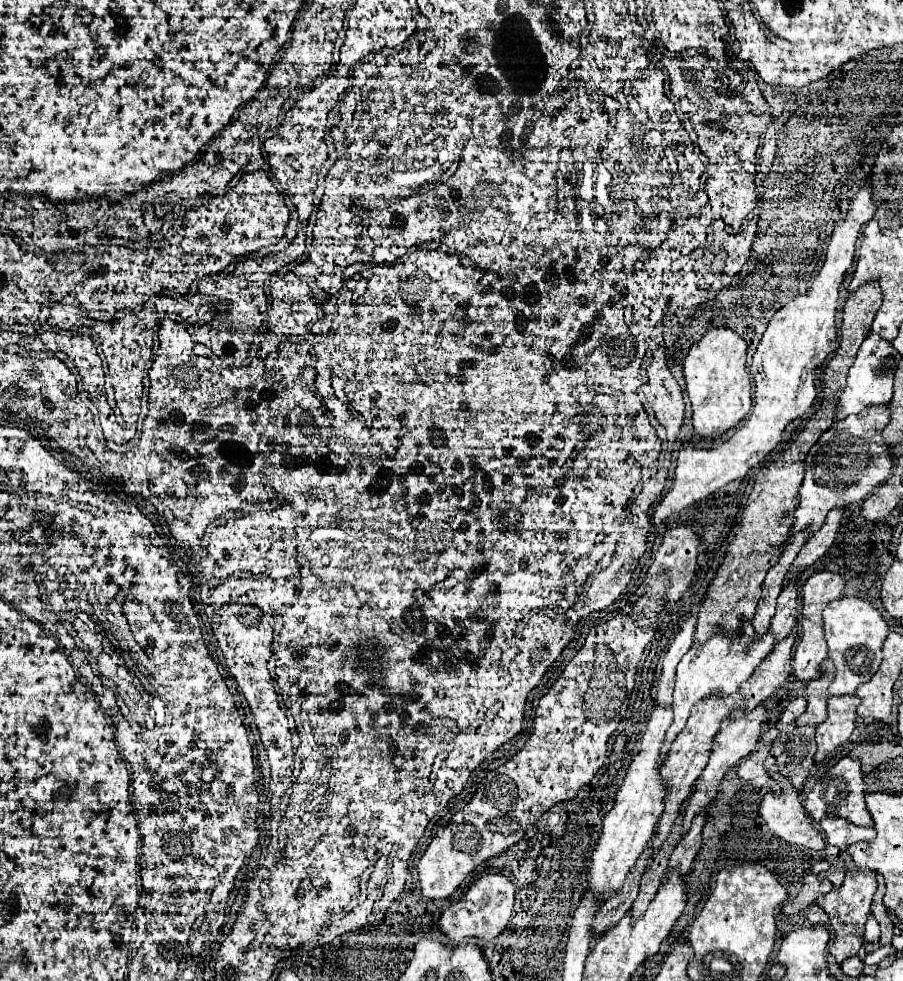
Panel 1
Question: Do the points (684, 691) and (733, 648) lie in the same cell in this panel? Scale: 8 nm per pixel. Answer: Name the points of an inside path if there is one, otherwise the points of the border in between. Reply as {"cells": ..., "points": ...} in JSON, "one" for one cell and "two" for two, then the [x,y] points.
{"cells":"one","points":[[730,657]]}

